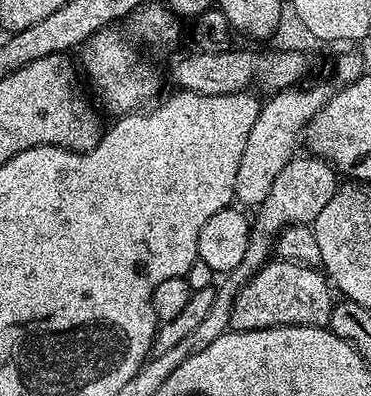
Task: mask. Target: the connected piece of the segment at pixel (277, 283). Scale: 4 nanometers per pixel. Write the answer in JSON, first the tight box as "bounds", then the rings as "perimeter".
{"bounds":[229,259,334,333],"perimeter":[[[273,259],[258,273],[254,273],[249,282],[235,295],[229,327],[238,333],[256,329],[278,329],[280,325],[302,325],[324,329],[331,319],[334,304],[331,282],[321,269]]]}

